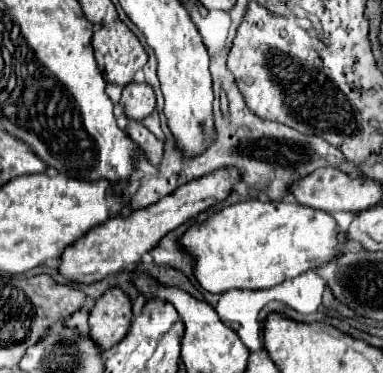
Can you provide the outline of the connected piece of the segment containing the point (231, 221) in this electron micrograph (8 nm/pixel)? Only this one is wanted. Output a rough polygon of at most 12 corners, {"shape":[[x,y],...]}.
{"shape":[[248,199],[178,245],[202,289],[270,289],[336,257],[334,217]]}

